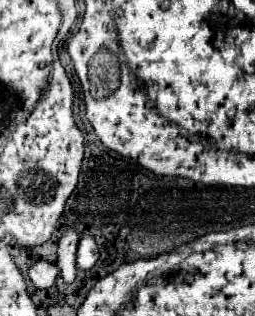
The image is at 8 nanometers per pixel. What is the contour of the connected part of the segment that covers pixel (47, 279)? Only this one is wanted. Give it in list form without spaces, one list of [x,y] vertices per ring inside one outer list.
[[[37,261],[29,269],[29,279],[31,279],[31,283],[37,289],[49,289],[49,287],[53,287],[57,275],[59,275],[59,267],[55,263],[47,263],[47,261]]]

